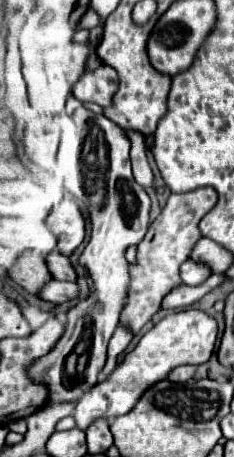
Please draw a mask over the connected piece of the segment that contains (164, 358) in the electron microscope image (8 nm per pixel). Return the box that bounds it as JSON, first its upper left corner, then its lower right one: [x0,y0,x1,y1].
[75,310,217,430]

